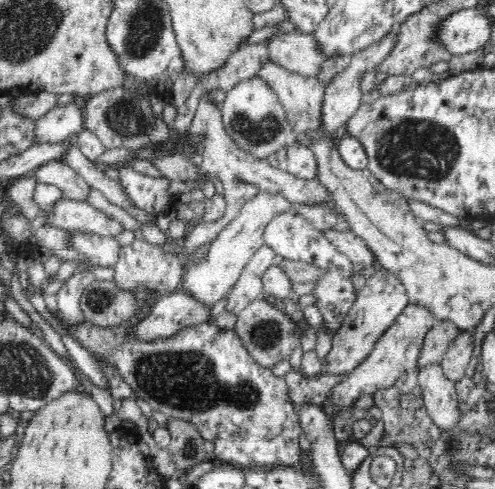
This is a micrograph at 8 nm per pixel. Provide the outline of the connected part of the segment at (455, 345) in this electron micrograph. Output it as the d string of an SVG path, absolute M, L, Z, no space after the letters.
M461 331L448 346L446 354L440 362L440 367L448 379L459 381L468 368L468 362L472 360L474 352L473 331Z

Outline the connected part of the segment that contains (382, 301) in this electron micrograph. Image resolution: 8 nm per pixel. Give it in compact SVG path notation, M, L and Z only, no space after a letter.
M384 268L376 270L373 276L366 279L364 287L357 293L356 302L344 316L340 328L331 335L332 349L324 358L326 365L323 366L323 373L347 375L353 371L372 352L376 341L392 326L396 317L408 304L408 295L400 279Z

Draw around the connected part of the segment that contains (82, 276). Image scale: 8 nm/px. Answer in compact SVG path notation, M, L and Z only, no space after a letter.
M90 269L76 270L58 291L57 318L65 326L78 326L86 321L80 308L83 290L95 279Z

